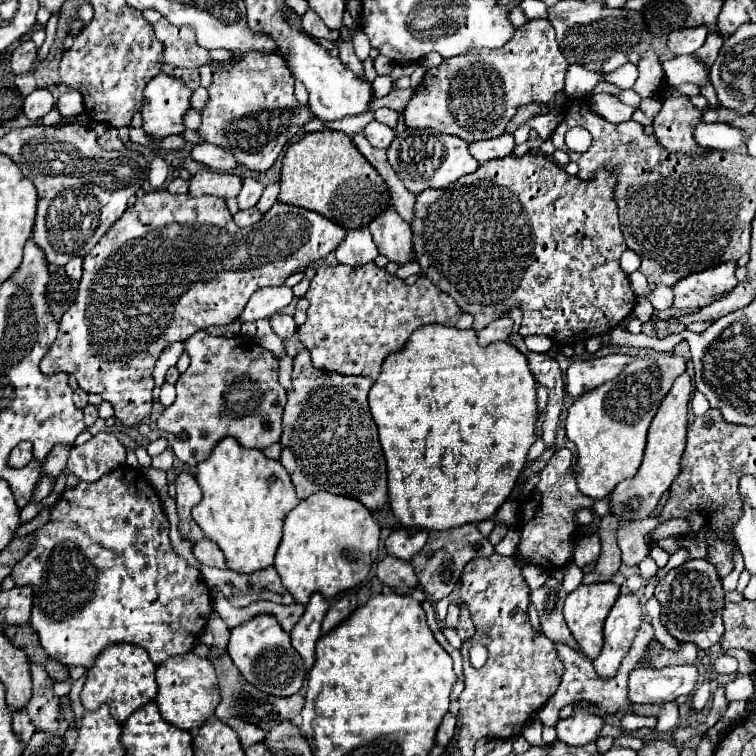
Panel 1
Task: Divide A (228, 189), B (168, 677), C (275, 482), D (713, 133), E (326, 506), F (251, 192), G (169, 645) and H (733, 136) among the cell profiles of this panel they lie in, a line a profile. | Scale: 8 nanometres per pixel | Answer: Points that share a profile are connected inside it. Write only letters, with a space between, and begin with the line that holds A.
A
B
C
D H
E
F
G

